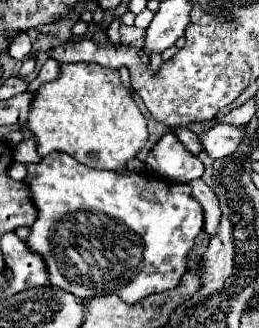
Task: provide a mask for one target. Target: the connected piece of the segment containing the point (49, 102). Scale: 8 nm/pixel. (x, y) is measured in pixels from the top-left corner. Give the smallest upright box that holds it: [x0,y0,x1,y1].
[28,63,148,171]

